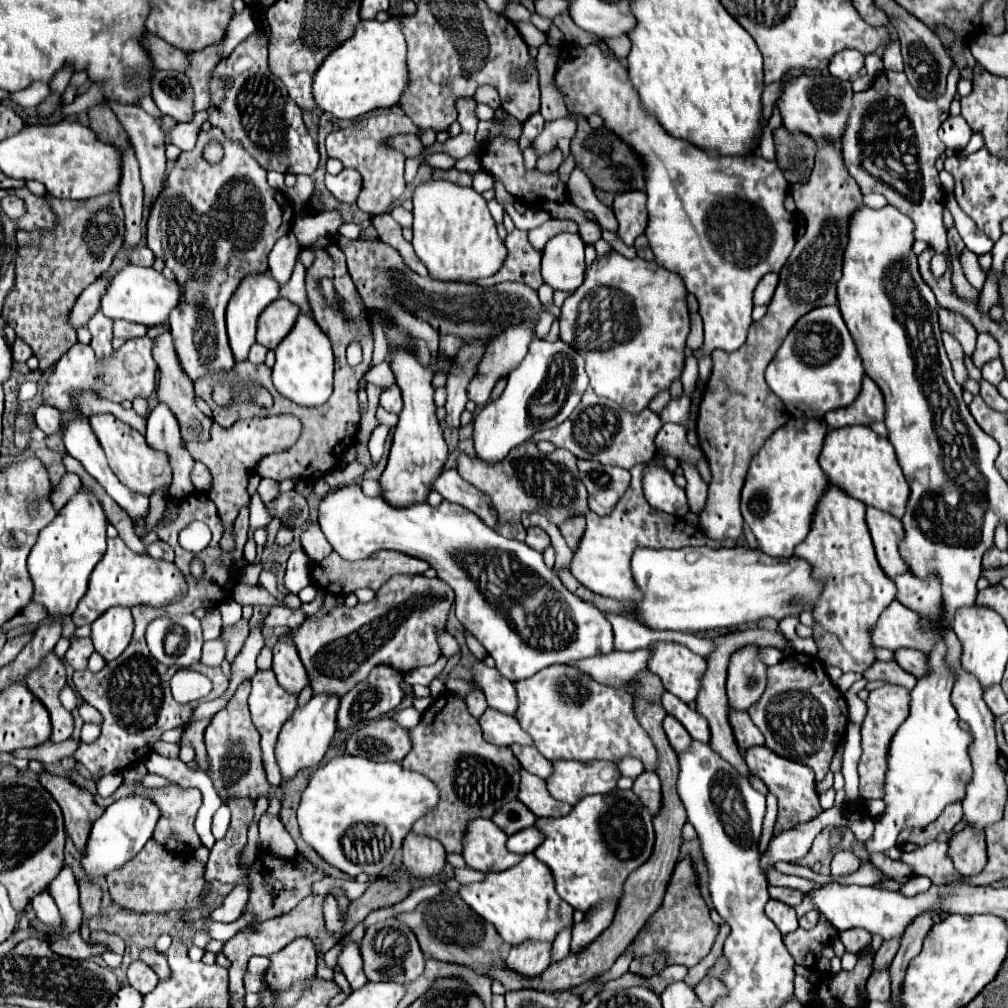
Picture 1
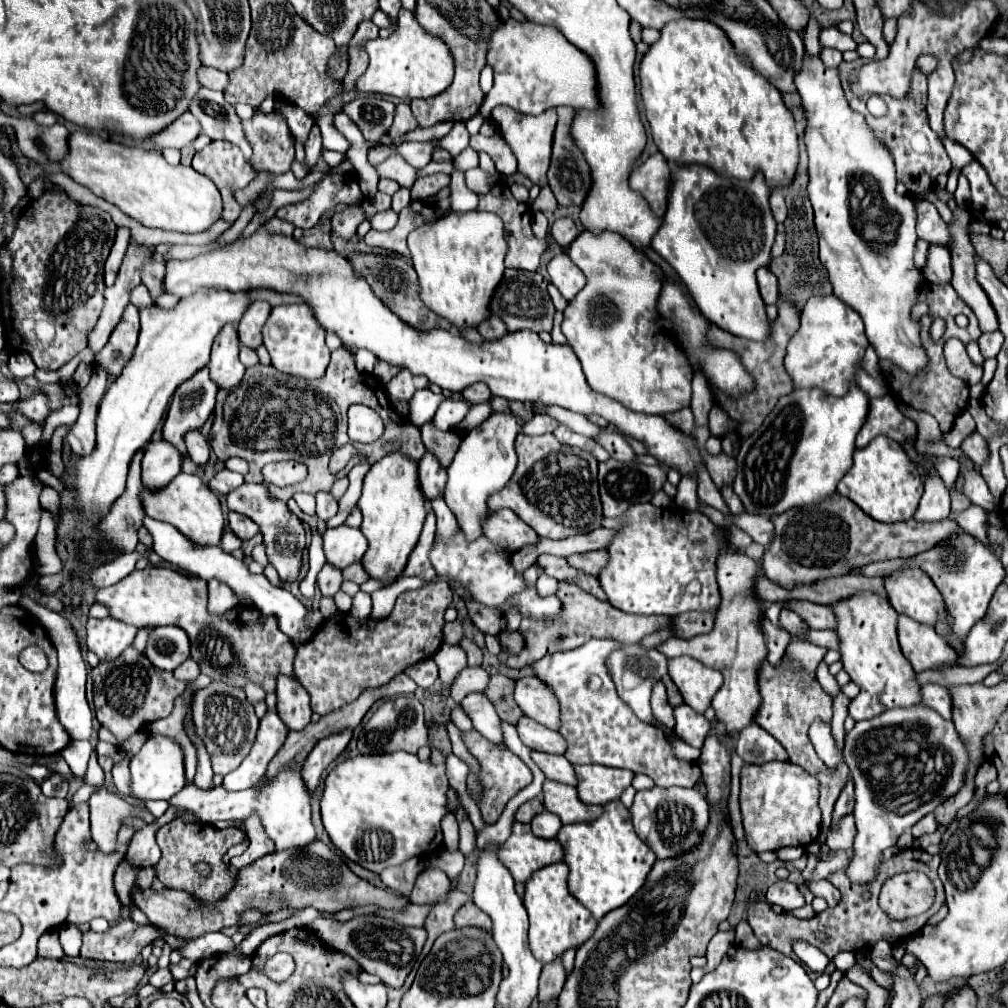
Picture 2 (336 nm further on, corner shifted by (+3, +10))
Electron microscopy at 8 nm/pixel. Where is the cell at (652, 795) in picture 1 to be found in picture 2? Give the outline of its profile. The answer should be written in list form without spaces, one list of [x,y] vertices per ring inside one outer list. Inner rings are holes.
[[[654,787],[654,789],[640,791],[634,797],[634,805],[630,807],[630,813],[632,813],[632,823],[638,837],[656,853],[658,859],[670,859],[672,855],[682,855],[684,851],[692,851],[692,847],[696,847],[696,843],[702,839],[708,825],[708,803],[706,803],[706,797],[696,787],[692,789]],[[674,807],[676,811],[670,813],[668,809],[674,809]],[[674,813],[680,819],[680,825],[672,823]]]

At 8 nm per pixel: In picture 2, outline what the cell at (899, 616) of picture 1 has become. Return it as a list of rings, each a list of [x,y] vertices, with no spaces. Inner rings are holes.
[[[900,615],[898,641],[904,657],[912,663],[916,673],[926,669],[956,667],[956,659],[958,659],[956,651],[930,625]]]

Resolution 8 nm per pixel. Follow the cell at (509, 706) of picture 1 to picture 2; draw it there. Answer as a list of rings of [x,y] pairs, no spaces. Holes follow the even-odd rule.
[[[524,677],[516,681],[516,703],[524,711],[526,717],[546,725],[548,729],[560,729],[560,705],[556,703],[556,695],[540,683],[536,677]]]

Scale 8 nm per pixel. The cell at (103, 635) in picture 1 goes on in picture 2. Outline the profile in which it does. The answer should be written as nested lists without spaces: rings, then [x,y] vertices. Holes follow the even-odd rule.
[[[112,617],[88,619],[88,649],[96,653],[98,659],[116,659],[132,645],[136,633],[136,627]]]

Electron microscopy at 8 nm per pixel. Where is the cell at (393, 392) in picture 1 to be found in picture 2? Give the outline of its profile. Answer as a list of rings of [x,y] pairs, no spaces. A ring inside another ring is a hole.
[[[400,371],[388,385],[386,385],[386,391],[390,395],[390,399],[404,399],[404,401],[410,401],[412,395],[418,391],[418,389],[424,389],[428,387],[428,379],[424,379],[424,375],[412,375],[410,371]]]

